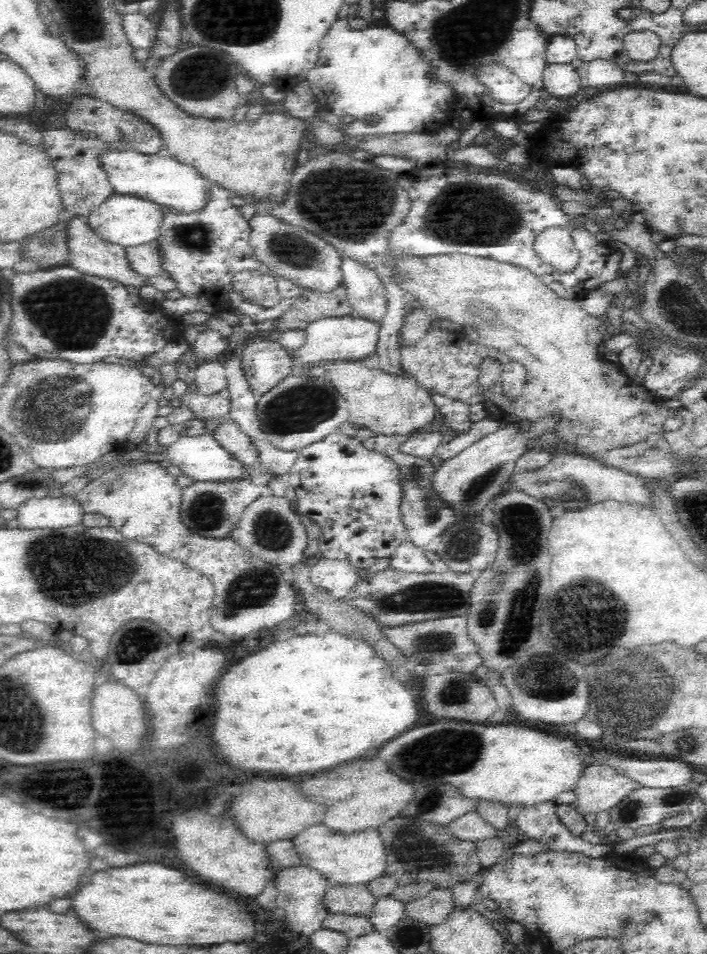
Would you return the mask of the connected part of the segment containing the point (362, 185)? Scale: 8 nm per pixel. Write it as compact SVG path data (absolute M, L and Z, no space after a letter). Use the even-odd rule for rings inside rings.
M330 150L312 159L300 161L290 184L286 202L280 208L272 208L270 211L268 207L254 206L287 224L300 226L316 234L380 275L380 279L388 287L388 306L379 332L377 354L380 359L376 365L392 374L401 373L401 330L405 323L404 314L408 313L411 302L402 297L406 292L395 284L391 273L380 264L380 258L390 254L392 230L402 224L410 212L411 198L399 183L399 174L380 168L372 160L362 161L346 152Z

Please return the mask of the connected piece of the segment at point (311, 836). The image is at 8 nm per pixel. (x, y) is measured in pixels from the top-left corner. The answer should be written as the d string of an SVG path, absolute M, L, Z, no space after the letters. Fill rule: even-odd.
M324 824L308 826L293 838L301 864L319 870L328 880L336 884L362 884L383 876L386 866L386 850L378 830L366 828L360 834L346 835L330 830Z

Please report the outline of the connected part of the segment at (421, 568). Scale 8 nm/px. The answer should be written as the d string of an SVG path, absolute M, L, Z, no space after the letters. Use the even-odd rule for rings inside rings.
M410 539L403 542L392 554L391 566L402 572L416 574L434 573L434 562L424 555L425 548L416 546Z

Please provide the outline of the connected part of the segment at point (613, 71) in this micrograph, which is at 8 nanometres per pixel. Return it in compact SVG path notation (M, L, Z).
M604 59L583 62L577 68L581 88L608 88L612 91L624 82L624 71L615 62Z

